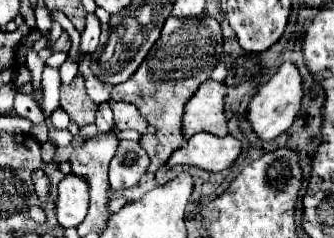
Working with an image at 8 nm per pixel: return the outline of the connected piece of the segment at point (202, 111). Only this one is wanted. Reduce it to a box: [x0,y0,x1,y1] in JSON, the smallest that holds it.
[181,81,227,139]

